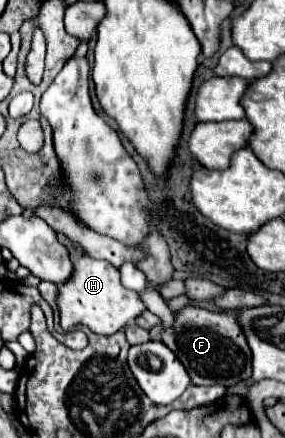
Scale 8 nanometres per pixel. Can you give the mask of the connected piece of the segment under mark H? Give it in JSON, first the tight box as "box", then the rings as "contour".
{"box":[58,254,146,336],"contour":[[[86,254],[78,256],[74,260],[74,274],[70,278],[72,280],[68,280],[66,284],[60,284],[58,294],[60,324],[64,330],[72,330],[76,324],[84,324],[94,334],[110,336],[126,328],[146,310],[146,304],[142,302],[140,294],[122,286],[120,270],[114,268],[110,262],[94,260]]]}

